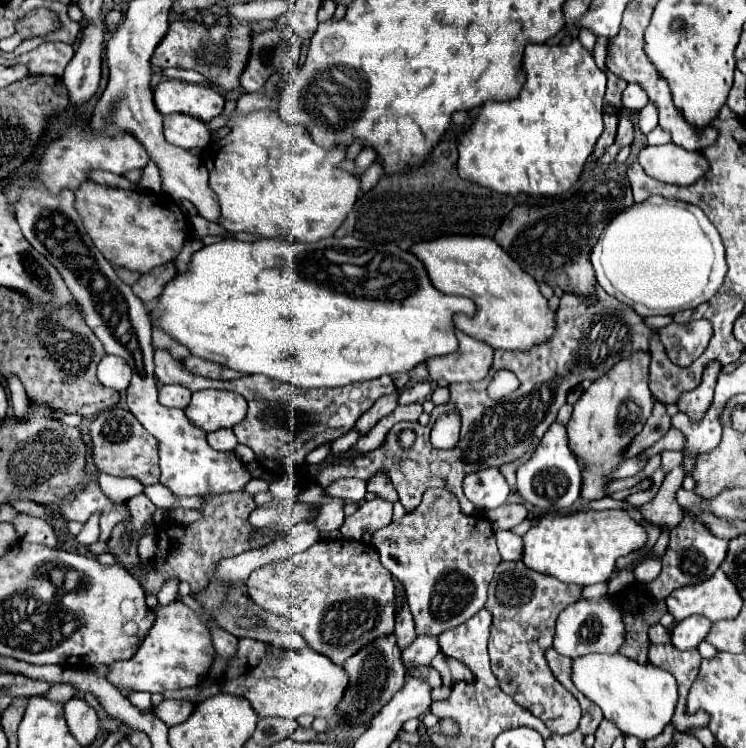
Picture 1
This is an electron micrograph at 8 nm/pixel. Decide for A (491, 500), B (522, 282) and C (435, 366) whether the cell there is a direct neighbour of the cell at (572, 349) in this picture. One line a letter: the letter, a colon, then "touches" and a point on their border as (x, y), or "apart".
A: touches (463, 484)
B: touches (534, 346)
C: touches (480, 380)

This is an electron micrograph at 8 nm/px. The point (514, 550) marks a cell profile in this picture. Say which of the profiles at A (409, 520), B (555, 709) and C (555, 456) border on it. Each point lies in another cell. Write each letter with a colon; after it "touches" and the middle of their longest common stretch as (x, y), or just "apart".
A: touches (497, 546)
B: touches (511, 561)
C: apart

